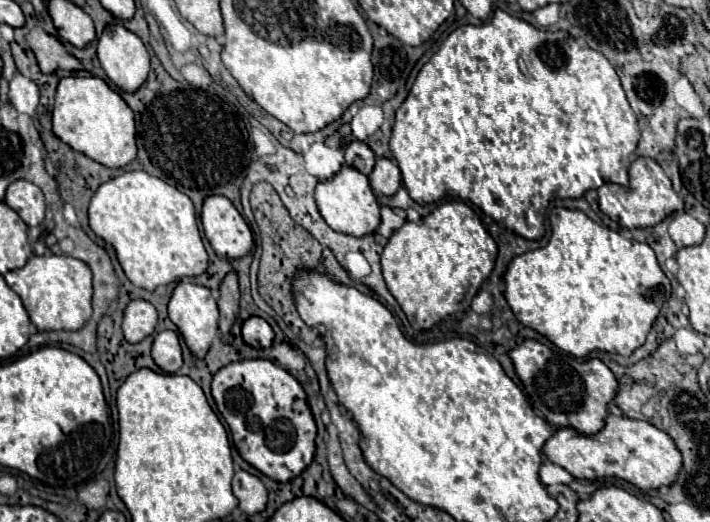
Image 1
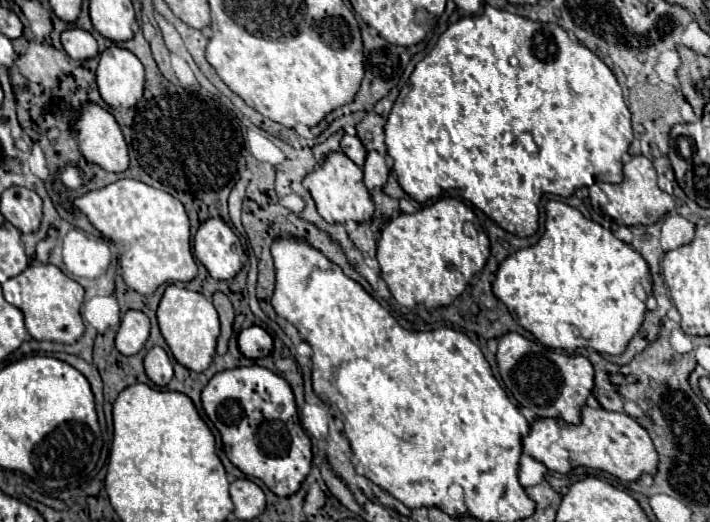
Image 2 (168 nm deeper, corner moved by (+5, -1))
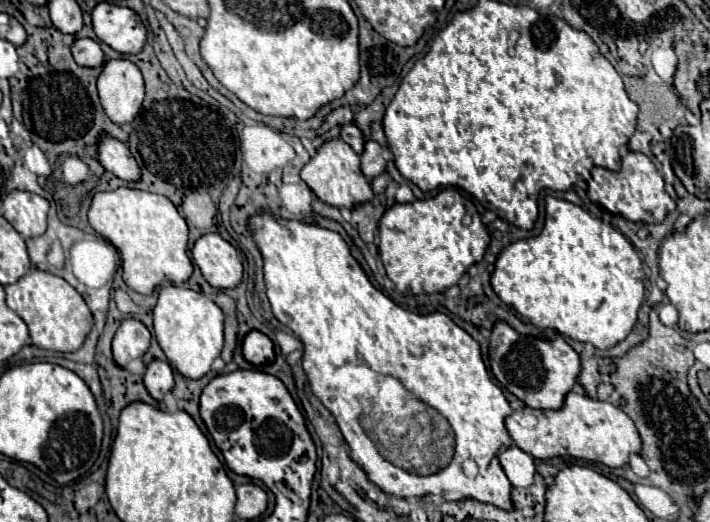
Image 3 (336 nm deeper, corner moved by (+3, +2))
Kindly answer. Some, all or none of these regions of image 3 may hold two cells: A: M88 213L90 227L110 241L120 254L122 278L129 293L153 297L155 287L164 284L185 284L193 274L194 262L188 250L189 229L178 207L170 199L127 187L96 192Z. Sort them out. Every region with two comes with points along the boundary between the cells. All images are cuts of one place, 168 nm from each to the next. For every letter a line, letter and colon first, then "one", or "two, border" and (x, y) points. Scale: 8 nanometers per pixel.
A: one

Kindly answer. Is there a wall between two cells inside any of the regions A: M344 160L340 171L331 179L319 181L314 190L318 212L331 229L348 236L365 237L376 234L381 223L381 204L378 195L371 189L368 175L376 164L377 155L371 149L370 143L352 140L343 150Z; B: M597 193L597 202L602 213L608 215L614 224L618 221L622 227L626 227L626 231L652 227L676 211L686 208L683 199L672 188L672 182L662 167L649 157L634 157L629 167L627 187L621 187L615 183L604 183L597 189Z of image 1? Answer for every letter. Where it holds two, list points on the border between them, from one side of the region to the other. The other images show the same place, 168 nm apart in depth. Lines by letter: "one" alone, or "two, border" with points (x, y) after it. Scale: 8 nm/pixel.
A: two, border (345, 164), (357, 168), (367, 176)
B: one

